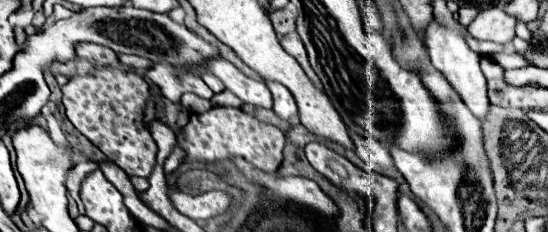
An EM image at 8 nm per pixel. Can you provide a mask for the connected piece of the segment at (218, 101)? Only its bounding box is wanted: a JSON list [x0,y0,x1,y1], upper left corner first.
[210,90,242,108]

